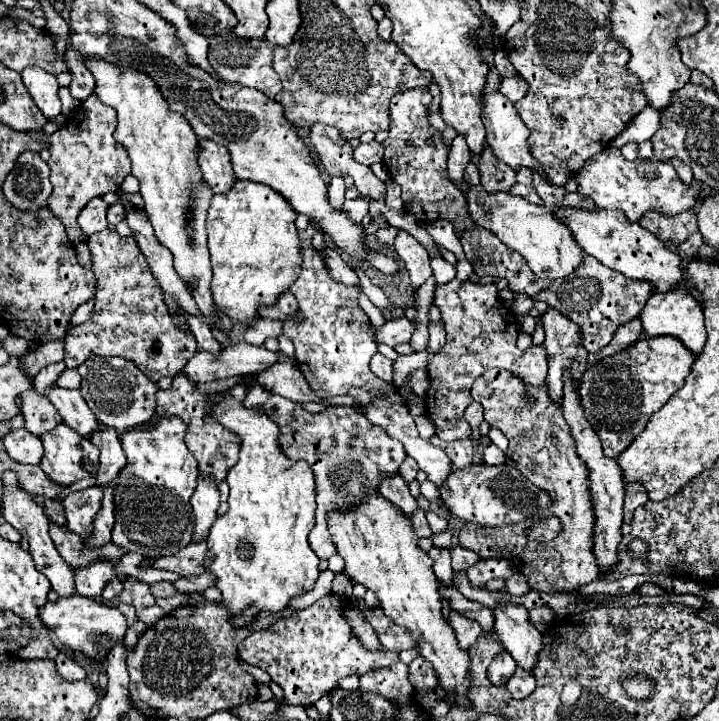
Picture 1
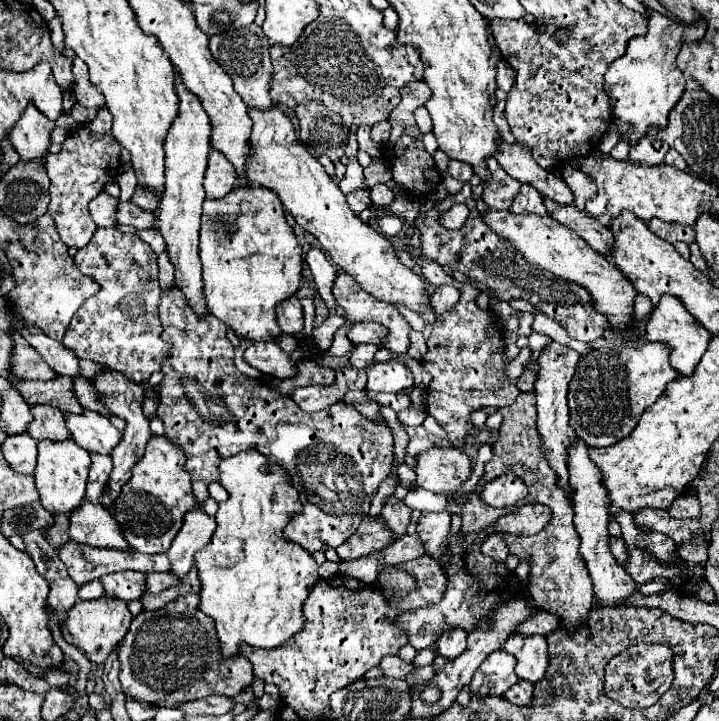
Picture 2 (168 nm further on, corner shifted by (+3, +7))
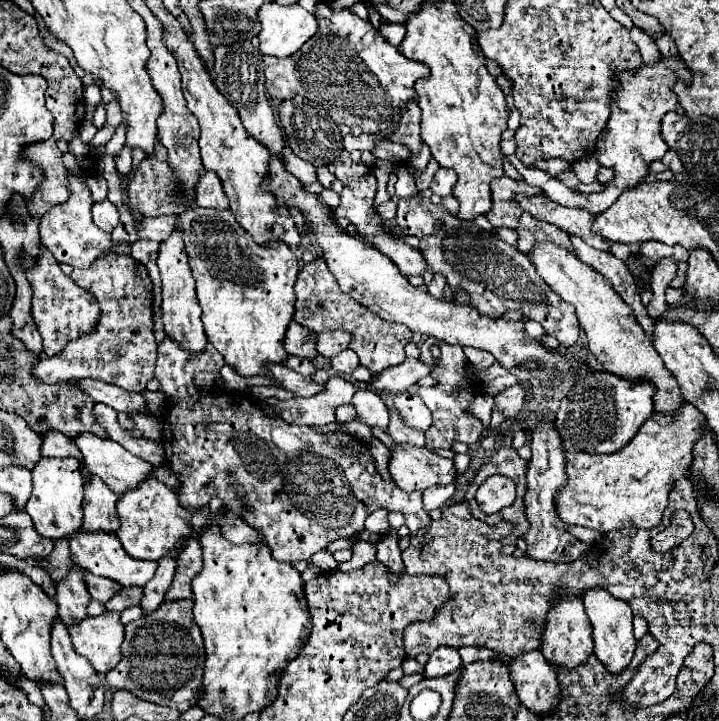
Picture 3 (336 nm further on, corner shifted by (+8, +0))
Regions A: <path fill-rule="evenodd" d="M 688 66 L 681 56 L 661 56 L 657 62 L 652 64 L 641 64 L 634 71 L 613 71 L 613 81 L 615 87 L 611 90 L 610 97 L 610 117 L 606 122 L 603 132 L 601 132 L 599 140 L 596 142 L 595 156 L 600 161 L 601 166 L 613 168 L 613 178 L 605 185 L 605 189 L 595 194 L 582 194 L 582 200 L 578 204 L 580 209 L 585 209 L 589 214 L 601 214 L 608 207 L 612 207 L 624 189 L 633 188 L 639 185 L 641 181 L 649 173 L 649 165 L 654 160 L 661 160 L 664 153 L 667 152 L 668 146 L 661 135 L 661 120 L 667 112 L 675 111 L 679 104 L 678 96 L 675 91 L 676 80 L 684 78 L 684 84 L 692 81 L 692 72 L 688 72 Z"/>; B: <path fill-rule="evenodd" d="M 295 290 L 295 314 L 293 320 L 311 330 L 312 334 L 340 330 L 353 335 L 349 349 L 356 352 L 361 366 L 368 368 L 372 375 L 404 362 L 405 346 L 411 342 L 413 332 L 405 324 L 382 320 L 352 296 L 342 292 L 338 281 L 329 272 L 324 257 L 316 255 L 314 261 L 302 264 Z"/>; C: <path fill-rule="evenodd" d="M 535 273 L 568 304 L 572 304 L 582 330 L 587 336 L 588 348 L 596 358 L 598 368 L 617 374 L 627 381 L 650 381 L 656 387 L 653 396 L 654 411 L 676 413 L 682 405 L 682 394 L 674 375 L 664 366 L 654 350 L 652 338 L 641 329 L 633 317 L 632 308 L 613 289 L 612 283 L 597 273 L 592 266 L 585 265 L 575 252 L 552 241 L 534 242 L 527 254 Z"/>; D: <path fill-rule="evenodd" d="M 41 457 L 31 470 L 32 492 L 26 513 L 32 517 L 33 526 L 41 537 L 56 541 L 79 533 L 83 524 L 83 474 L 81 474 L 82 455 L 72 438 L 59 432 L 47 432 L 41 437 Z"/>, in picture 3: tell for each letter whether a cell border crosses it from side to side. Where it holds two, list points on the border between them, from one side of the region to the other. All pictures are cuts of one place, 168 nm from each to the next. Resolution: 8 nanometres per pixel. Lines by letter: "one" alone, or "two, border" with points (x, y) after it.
A: one
B: one
C: one
D: two, border (41, 457), (73, 456), (81, 461)

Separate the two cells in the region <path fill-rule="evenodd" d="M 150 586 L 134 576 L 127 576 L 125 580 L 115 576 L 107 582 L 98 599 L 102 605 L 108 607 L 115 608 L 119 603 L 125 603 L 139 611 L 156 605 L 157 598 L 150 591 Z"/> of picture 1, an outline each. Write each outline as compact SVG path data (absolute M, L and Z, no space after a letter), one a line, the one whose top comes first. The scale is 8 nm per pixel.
M115 576L112 580L109 580L104 587L104 591L101 594L103 600L113 600L116 598L123 589L123 580L120 577Z
M127 576L123 580L122 592L116 598L113 598L113 600L103 600L103 598L99 597L98 599L102 605L108 607L115 608L119 603L125 603L134 606L134 609L139 611L156 605L157 598L150 591L150 586L150 584L141 582L134 576Z

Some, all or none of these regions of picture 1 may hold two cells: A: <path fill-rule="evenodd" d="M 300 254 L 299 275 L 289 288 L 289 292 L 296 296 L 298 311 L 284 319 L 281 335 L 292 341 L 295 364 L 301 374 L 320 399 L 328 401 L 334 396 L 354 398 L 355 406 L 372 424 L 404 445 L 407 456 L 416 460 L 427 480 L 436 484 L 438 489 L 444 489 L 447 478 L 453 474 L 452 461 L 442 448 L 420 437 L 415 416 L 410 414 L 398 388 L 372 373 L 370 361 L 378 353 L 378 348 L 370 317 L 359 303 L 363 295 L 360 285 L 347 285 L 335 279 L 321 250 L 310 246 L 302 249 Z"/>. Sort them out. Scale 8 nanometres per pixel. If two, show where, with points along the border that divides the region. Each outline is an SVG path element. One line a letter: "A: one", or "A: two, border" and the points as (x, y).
A: one

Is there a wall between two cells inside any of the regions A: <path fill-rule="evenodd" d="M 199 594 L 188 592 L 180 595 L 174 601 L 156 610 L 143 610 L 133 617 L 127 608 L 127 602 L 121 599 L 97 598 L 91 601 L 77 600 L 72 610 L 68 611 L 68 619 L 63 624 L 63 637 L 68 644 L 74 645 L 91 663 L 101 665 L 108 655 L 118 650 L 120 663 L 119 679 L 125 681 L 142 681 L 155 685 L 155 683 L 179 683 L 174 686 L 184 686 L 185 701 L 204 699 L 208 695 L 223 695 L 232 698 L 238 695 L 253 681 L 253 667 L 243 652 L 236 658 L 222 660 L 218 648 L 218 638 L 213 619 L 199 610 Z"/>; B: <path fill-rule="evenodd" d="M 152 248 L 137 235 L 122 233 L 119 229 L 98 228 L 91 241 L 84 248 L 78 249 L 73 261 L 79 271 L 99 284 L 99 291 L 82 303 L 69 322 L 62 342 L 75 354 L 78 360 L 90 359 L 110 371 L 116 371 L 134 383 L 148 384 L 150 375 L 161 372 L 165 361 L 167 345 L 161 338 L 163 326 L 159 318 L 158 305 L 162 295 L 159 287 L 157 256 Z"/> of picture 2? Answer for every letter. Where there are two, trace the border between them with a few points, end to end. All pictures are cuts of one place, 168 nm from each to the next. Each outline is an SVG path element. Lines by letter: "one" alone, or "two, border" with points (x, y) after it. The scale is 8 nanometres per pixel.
A: two, border (134, 617), (128, 626), (128, 631), (119, 643), (118, 649)
B: one

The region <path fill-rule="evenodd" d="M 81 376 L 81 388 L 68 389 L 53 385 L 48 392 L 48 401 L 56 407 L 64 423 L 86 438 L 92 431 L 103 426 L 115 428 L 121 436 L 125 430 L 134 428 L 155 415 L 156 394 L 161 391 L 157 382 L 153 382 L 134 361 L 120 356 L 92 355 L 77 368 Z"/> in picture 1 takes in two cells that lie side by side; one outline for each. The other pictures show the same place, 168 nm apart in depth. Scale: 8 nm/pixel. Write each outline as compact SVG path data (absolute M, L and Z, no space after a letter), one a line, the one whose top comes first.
M92 355L78 366L77 371L81 376L79 389L90 411L103 426L115 428L120 436L125 430L148 423L155 415L155 396L161 391L160 386L148 378L134 361L120 356Z
M53 385L47 395L48 401L56 407L64 423L76 430L86 438L92 435L92 431L99 431L103 427L102 423L96 419L86 404L80 389L61 388Z

